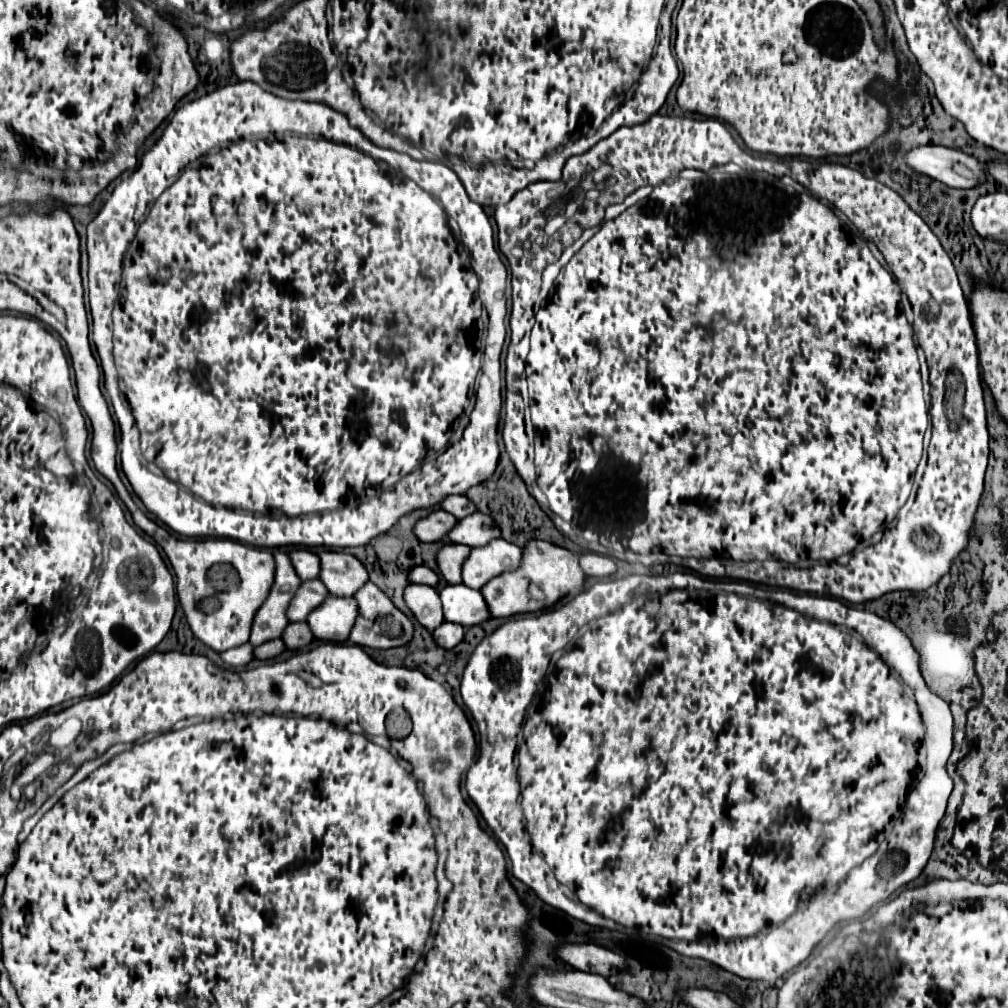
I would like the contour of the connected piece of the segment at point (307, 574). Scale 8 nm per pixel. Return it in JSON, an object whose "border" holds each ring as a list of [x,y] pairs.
{"border":[[[292,550],[292,552],[288,552],[288,556],[290,556],[290,562],[292,562],[296,574],[302,580],[318,578],[320,560],[318,560],[318,556],[314,552],[308,552],[308,550]]]}

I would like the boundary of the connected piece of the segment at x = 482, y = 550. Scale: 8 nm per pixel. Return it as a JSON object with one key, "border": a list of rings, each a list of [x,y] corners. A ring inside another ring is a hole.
{"border":[[[496,538],[486,546],[470,548],[470,554],[462,566],[462,584],[476,590],[482,588],[488,578],[514,570],[520,564],[520,554],[520,548],[504,538]]]}

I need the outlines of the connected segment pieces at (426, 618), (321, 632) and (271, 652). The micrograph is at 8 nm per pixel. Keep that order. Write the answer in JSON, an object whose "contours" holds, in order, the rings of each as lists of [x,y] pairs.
{"contours":[[[[408,584],[404,590],[404,602],[424,628],[434,630],[444,622],[440,598],[432,586]]],[[[328,594],[328,598],[316,606],[306,618],[314,638],[324,642],[346,642],[348,634],[358,616],[356,600],[352,598],[336,598]]],[[[280,638],[272,640],[272,642],[264,642],[260,646],[254,646],[254,658],[258,660],[268,660],[268,658],[274,658],[278,656],[280,652],[284,650],[284,642]]]]}

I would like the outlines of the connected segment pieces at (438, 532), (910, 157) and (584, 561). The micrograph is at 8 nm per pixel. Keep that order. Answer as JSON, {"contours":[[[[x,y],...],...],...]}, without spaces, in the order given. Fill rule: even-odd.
{"contours":[[[[434,510],[426,518],[420,518],[414,524],[414,534],[420,542],[444,540],[448,530],[456,524],[456,518],[444,510]]],[[[914,146],[904,154],[906,164],[952,188],[974,188],[984,180],[984,170],[976,158],[946,146]]],[[[584,552],[578,556],[580,568],[586,576],[596,576],[596,578],[604,578],[610,576],[612,572],[616,572],[616,564],[612,558],[602,556],[602,554],[594,554],[594,552]]]]}

